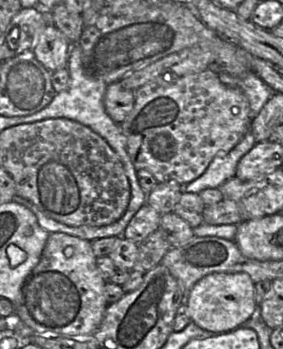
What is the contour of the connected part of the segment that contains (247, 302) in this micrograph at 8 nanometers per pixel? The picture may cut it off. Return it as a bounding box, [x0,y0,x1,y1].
[185,273,255,333]

